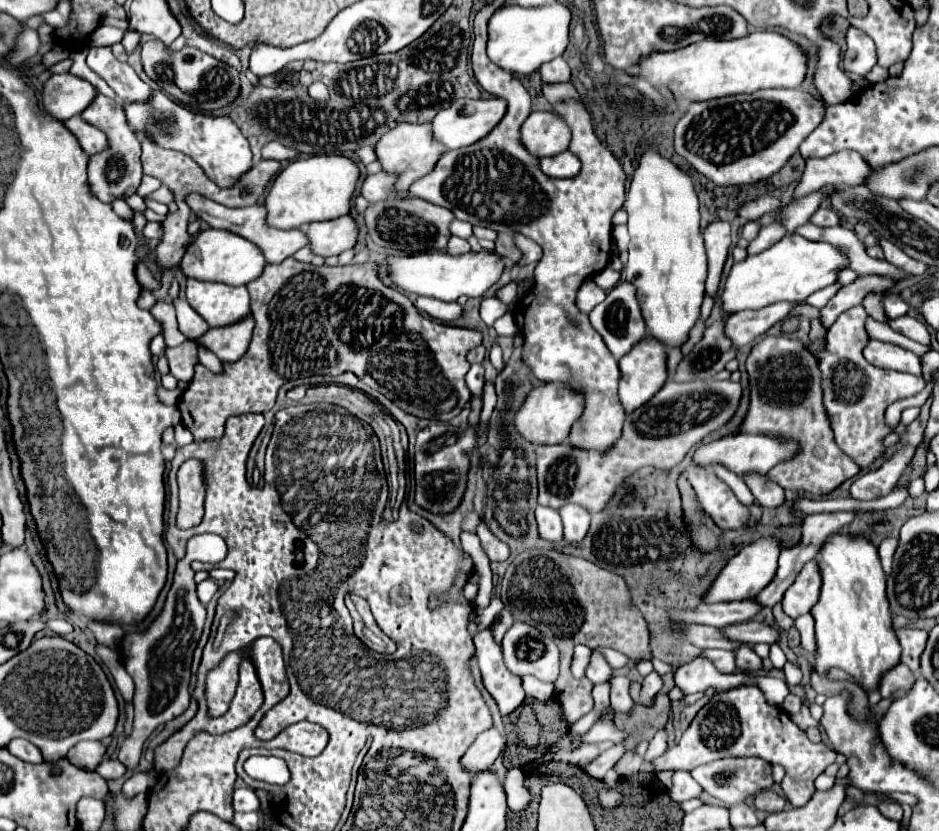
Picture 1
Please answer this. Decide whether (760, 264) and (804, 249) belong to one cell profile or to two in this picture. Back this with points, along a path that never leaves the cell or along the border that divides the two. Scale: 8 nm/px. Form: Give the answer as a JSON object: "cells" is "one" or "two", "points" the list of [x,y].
{"cells":"one","points":[[782,260]]}

